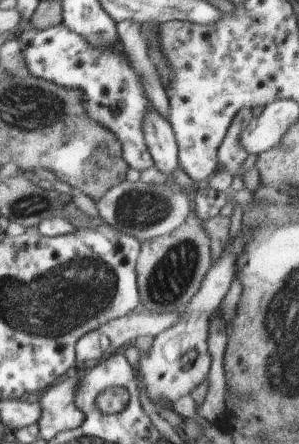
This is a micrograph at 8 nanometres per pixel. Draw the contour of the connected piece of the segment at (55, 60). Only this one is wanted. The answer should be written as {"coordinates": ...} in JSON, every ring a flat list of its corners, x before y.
{"coordinates":[[63,22,50,28,31,28,16,36,29,74,63,89,81,92,85,113,120,141,123,159,130,170,142,173,154,166,143,135,145,116,153,106,121,41,111,46,92,46]]}

